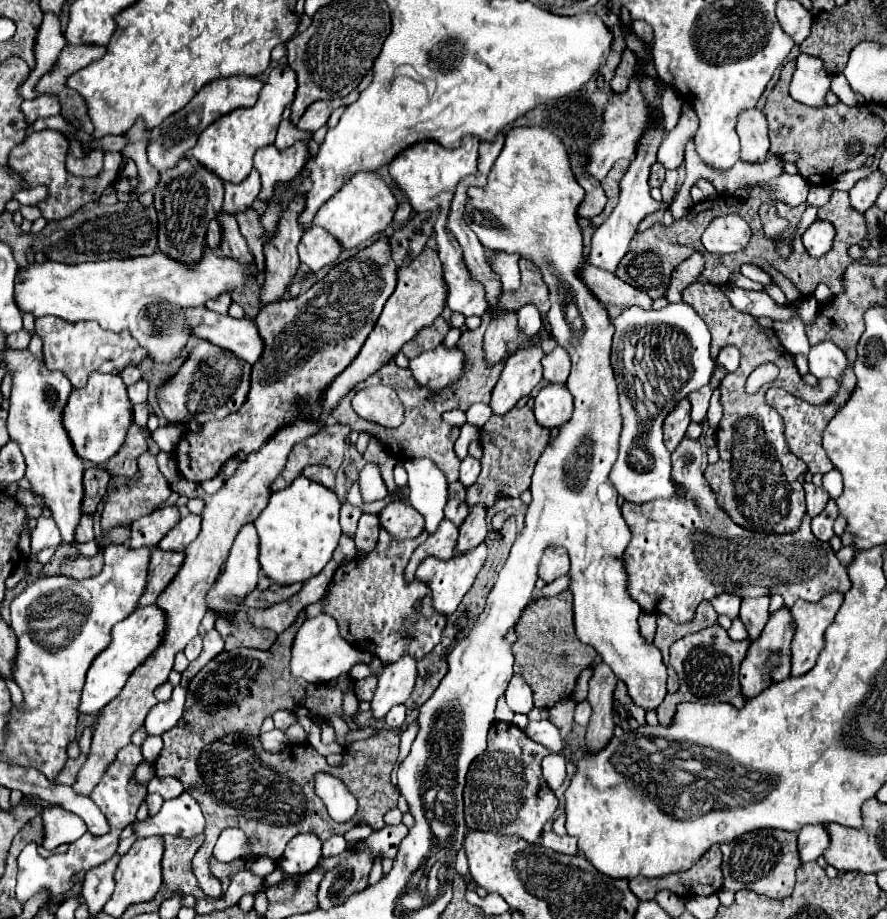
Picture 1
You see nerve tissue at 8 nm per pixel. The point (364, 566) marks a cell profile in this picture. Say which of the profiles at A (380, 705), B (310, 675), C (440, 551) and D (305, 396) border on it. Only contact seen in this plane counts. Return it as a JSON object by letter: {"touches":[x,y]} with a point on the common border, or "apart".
{"A":{"touches":[404,654]},"B":{"touches":[343,637]},"C":{"touches":[409,559]},"D":"apart"}

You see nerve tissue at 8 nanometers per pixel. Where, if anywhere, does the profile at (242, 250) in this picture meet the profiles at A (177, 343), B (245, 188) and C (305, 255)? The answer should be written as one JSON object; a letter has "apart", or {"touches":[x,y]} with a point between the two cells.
{"A":{"touches":[235,259]},"B":{"touches":[228,214]},"C":"apart"}

